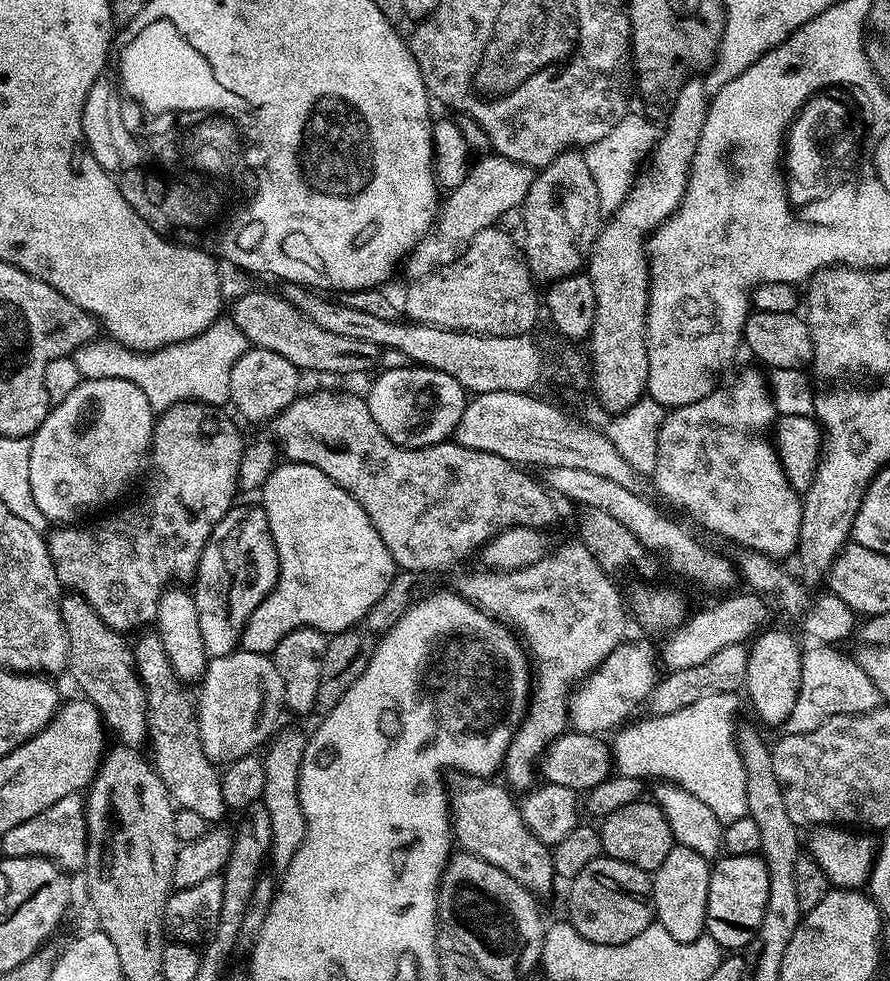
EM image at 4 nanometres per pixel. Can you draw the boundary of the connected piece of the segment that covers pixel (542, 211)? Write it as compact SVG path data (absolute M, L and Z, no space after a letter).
M583 151L558 154L554 162L533 175L522 205L522 255L528 262L528 271L537 281L551 282L563 276L577 275L585 267L586 257L592 251L601 227L598 190L594 178L590 178L590 166L586 166Z

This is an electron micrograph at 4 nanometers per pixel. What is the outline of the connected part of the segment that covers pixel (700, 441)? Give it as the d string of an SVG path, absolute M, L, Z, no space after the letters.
M748 368L745 372L740 372L736 376L736 381L729 388L725 386L717 387L715 392L711 392L706 398L698 398L698 402L690 402L690 406L678 406L671 409L665 415L660 424L657 434L657 464L650 475L652 481L656 483L656 492L672 508L677 508L680 512L685 512L690 519L696 524L701 524L708 532L713 532L716 536L721 536L724 540L729 540L732 544L741 544L741 549L749 552L760 552L763 556L781 558L788 556L797 551L800 542L800 527L802 526L802 496L797 492L792 484L786 478L784 467L780 465L780 455L775 450L773 441L764 437L764 431L771 429L778 419L778 413L772 393L768 386L765 373L763 371L755 372L754 369Z

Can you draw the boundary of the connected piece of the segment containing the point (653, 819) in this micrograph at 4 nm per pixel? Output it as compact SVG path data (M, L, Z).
M637 798L632 803L618 810L607 813L598 824L600 847L603 855L633 864L643 872L654 874L666 860L666 854L674 846L670 822L666 822L666 814L651 799Z

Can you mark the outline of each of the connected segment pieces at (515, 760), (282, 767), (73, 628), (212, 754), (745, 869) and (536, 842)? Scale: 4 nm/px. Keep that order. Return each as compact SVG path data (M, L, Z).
M573 542L567 546L566 552L556 554L550 552L538 563L532 563L526 568L510 572L494 572L478 568L468 573L456 586L458 593L476 608L505 620L517 629L533 659L542 664L540 678L537 686L535 683L526 715L512 738L508 753L504 756L502 780L513 793L527 794L532 791L538 780L538 761L547 752L549 744L553 744L556 739L569 731L570 697L578 682L583 681L589 672L593 672L625 639L628 612L625 601L623 604L611 580L612 578L589 554L584 544Z
M298 732L273 739L267 745L267 752L263 755L264 769L266 770L266 786L261 796L270 816L272 851L270 862L277 867L277 871L283 872L297 853L305 834L308 832L308 823L305 814L302 813L300 795L297 792L297 779L300 776L301 758L304 756L304 748L307 744L306 736Z
M64 594L60 597L60 613L62 622L66 630L68 639L68 667L67 675L72 675L72 680L81 688L85 699L91 701L107 727L116 731L116 736L121 745L126 748L135 748L137 750L145 747L148 740L148 695L144 689L144 682L136 672L136 658L134 648L131 643L127 644L125 637L114 631L86 602L86 598L75 594Z
M237 650L230 653L230 655L211 657L206 672L202 677L200 686L202 686L202 692L198 694L199 710L199 736L202 742L203 752L206 754L208 760L211 760L215 764L229 764L236 761L240 757L249 756L255 753L256 749L261 743L261 746L274 734L272 733L278 718L285 707L285 680L281 676L281 672L278 670L275 661L265 653Z
M724 854L715 863L711 865L710 890L704 919L707 935L712 936L721 949L747 949L762 922L762 914L766 914L766 898L769 890L768 871L759 855Z
M472 782L469 788L453 795L450 800L450 815L454 821L454 840L465 852L482 857L506 874L510 874L521 886L533 894L548 892L552 880L557 879L556 867L552 865L549 845L543 844L524 823L523 811L512 799L513 793L503 783Z

